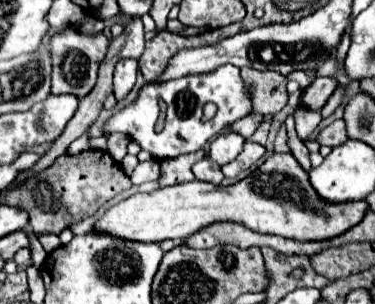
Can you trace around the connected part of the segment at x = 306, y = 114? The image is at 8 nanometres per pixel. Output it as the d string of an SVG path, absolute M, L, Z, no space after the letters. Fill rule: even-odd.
M296 107L294 119L296 119L298 137L300 137L302 141L306 141L306 139L316 131L318 123L322 121L322 117L320 117L318 111L308 111L308 109L302 109L302 107Z

